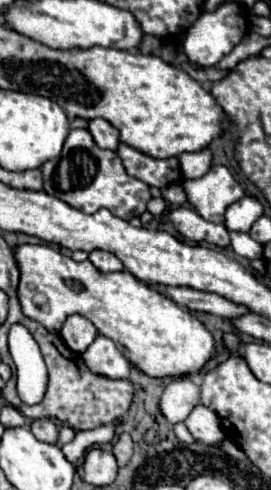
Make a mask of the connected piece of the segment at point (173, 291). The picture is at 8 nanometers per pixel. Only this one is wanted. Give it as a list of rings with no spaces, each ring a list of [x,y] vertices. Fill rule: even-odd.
[[[166,287],[166,297],[170,297],[176,305],[186,307],[190,311],[200,311],[200,313],[214,313],[220,317],[240,317],[248,313],[246,307],[230,303],[228,299],[216,295],[216,293],[206,293],[206,291],[196,291],[190,287]]]

